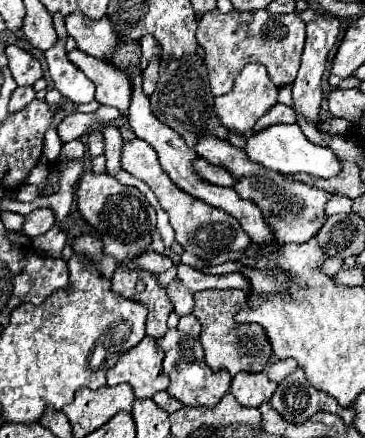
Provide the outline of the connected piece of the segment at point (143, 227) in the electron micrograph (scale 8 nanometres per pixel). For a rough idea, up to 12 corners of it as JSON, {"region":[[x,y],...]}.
{"region":[[84,172],[78,210],[104,254],[128,266],[152,244],[156,210],[110,174]]}

